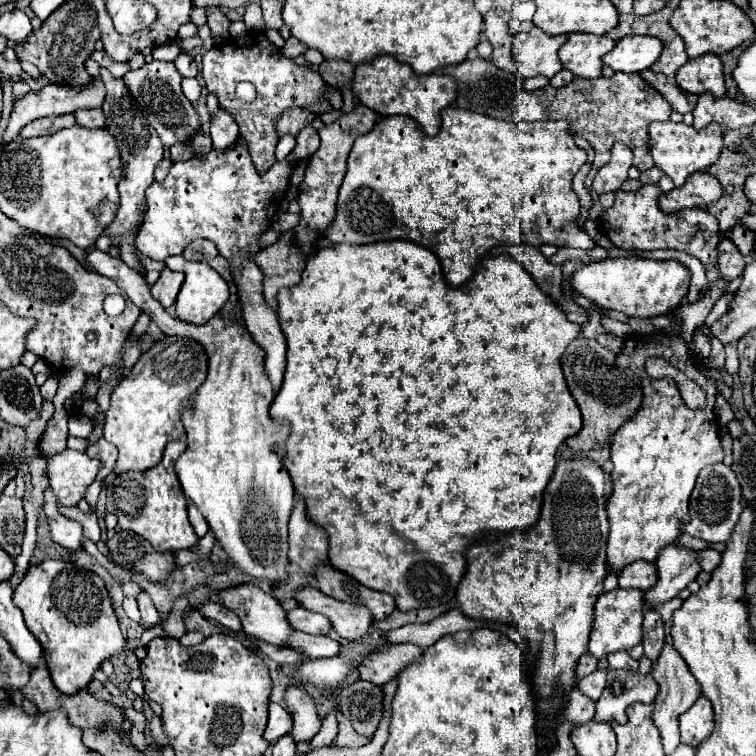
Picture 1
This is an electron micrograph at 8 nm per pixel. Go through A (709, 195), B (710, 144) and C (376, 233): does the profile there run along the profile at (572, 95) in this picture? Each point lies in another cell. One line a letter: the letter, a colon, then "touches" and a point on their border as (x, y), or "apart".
A: apart
B: touches (648, 139)
C: touches (547, 120)

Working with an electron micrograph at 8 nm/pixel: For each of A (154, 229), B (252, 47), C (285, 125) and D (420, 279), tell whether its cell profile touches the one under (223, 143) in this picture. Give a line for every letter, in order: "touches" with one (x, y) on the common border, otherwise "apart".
A: touches (227, 150)
B: touches (232, 119)
C: apart
D: apart

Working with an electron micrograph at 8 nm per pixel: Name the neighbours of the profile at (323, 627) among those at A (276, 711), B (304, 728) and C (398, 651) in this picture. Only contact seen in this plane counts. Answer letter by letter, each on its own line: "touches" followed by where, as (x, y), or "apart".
A: apart
B: apart
C: apart

